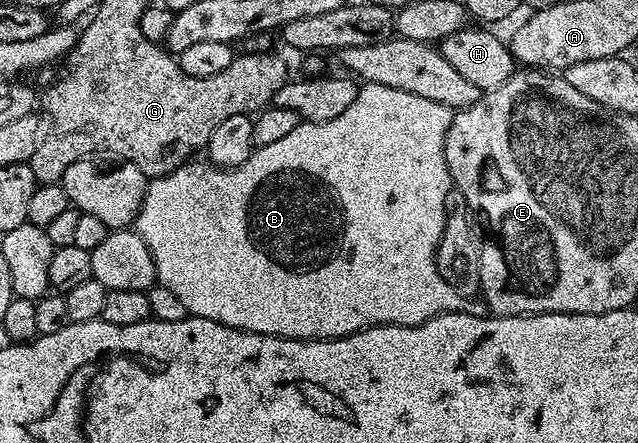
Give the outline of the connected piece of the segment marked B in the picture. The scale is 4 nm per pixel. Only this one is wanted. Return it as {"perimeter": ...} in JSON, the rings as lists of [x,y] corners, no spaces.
{"perimeter":[[[364,88],[361,89],[359,98],[354,100],[354,104],[350,108],[346,108],[346,112],[342,116],[338,116],[335,122],[304,122],[302,128],[290,132],[290,136],[286,140],[278,140],[273,146],[259,147],[252,153],[250,160],[240,166],[239,170],[210,168],[207,161],[201,160],[201,162],[193,161],[191,163],[191,166],[193,165],[192,170],[181,168],[170,172],[165,177],[151,179],[148,191],[144,197],[144,208],[135,220],[134,229],[136,233],[142,236],[142,240],[146,240],[146,246],[150,248],[154,256],[159,285],[170,288],[170,292],[174,292],[174,296],[178,296],[178,300],[182,300],[182,304],[186,304],[189,315],[209,318],[215,322],[220,322],[223,326],[233,326],[236,330],[249,330],[255,334],[269,334],[279,338],[306,338],[309,340],[348,338],[354,332],[364,330],[368,326],[377,324],[419,324],[430,320],[433,314],[457,313],[458,306],[456,306],[456,302],[458,302],[458,295],[450,284],[441,281],[438,268],[434,265],[434,252],[439,248],[441,231],[446,217],[444,209],[446,192],[450,187],[446,156],[442,153],[442,147],[446,144],[446,132],[448,131],[449,121],[450,111],[447,106],[440,106],[434,100],[416,98],[414,92]]]}

